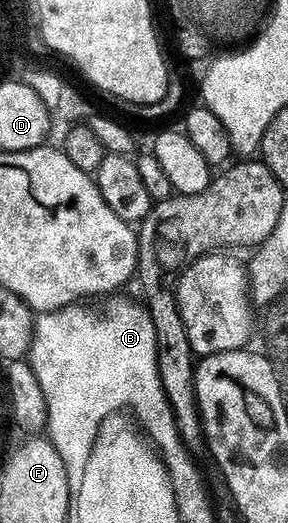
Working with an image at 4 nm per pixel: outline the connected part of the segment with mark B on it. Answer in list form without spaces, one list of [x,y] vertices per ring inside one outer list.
[[[115,296],[108,301],[112,302],[104,308],[103,314],[98,314],[95,310],[86,310],[86,305],[76,304],[68,306],[65,310],[42,315],[35,324],[35,342],[31,345],[29,361],[37,380],[41,380],[41,392],[45,392],[50,441],[59,449],[67,474],[75,484],[83,479],[83,473],[104,423],[116,412],[132,410],[136,418],[134,421],[141,427],[142,433],[160,451],[180,445],[175,417],[165,396],[165,388],[161,384],[157,368],[159,345],[151,313],[138,301],[130,302],[127,298],[119,297],[123,296]]]

